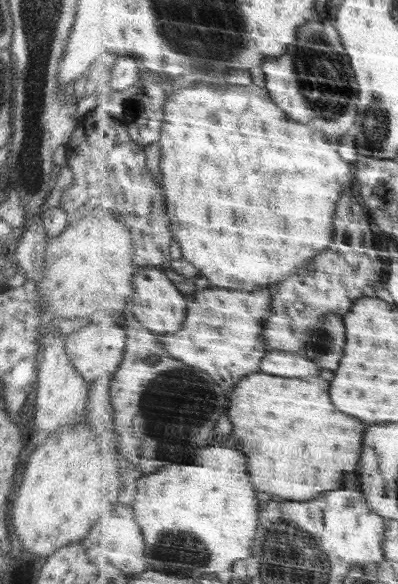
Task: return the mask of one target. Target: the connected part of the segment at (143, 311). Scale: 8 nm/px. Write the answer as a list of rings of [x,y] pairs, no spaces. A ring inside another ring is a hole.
[[[150,267],[140,271],[136,276],[136,292],[133,293],[131,309],[140,319],[141,326],[148,327],[160,334],[180,331],[188,319],[189,298],[172,282],[163,267]]]

